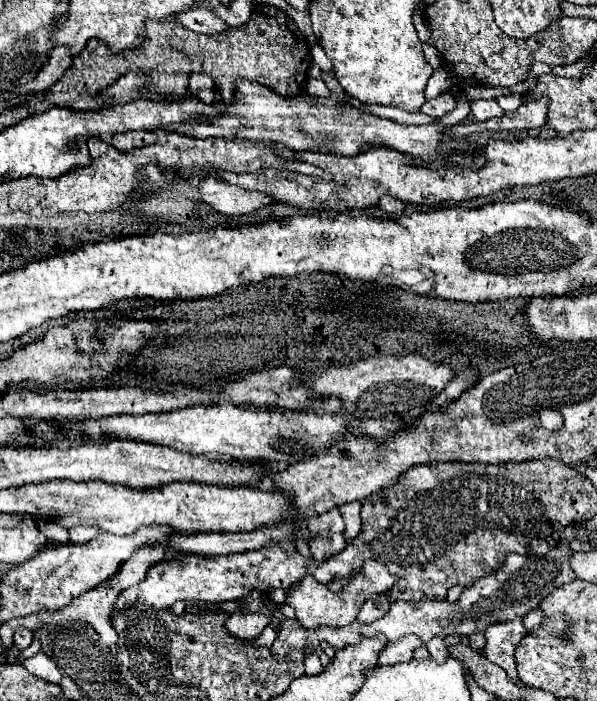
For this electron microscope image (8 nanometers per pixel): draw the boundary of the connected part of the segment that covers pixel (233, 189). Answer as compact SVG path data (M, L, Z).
M204 177L204 181L200 181L200 195L206 205L210 205L214 211L224 215L254 213L256 209L274 203L274 199L264 193L244 191L236 185L220 183L212 177Z

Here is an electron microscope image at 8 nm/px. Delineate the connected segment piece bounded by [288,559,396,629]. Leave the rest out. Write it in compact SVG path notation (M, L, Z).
M368 559L368 563L364 563L364 567L360 571L356 571L348 579L348 583L344 585L344 589L338 591L338 593L334 593L326 585L318 583L312 575L306 575L302 579L302 585L288 597L288 605L292 605L296 609L298 621L308 629L310 627L320 627L320 625L344 627L344 625L350 625L350 623L356 621L358 611L360 611L360 607L366 599L370 599L376 593L386 593L394 583L396 583L396 577L388 573L384 563Z

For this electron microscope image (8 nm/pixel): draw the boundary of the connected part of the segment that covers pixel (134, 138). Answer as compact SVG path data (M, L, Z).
M128 131L124 135L114 135L112 137L112 145L122 151L128 153L136 147L146 147L146 145L154 145L158 140L157 133L154 131Z

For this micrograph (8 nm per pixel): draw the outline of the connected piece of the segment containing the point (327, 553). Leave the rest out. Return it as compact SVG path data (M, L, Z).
M330 509L322 515L314 515L310 519L310 529L316 531L316 541L310 541L310 551L316 561L328 559L332 555L338 555L340 549L346 547L344 541L344 521L338 513L338 509Z

